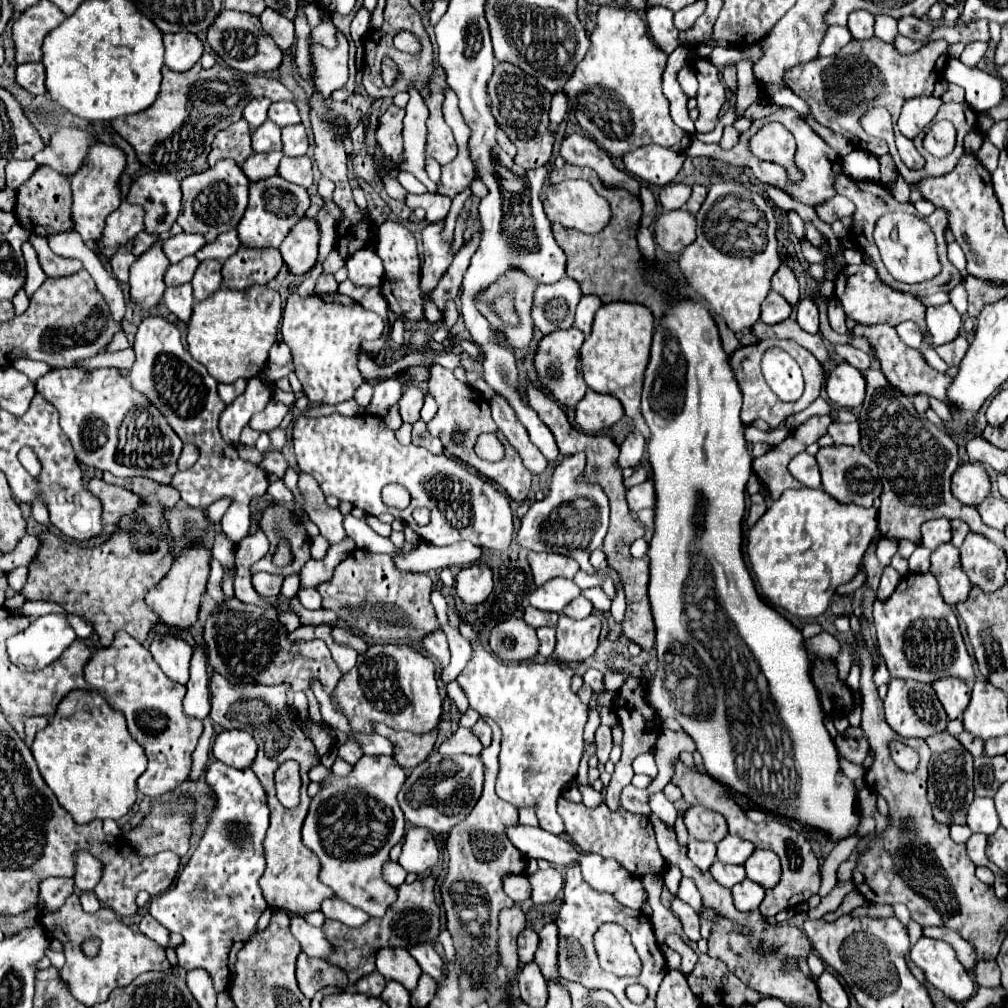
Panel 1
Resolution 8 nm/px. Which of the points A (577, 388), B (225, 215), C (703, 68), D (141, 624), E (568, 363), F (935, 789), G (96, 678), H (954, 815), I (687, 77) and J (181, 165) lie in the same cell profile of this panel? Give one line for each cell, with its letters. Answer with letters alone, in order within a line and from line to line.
A E
B
C
D
F H
G
I
J

